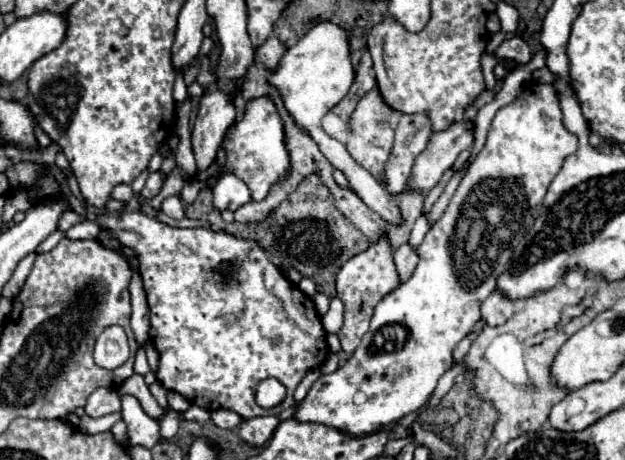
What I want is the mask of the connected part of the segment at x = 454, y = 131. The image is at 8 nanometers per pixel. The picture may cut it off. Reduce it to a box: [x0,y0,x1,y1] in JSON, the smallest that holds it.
[406,121,474,193]

